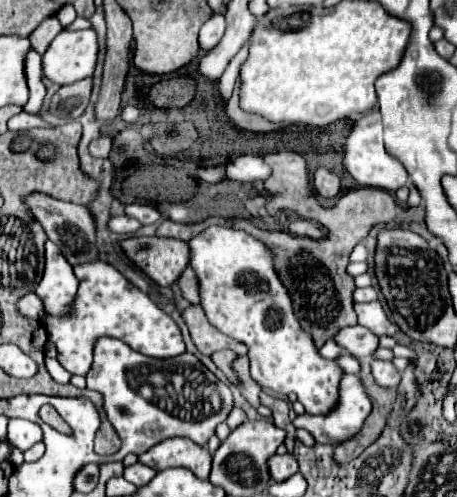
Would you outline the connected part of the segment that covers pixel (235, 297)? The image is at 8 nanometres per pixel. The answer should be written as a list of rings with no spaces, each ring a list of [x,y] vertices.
[[[214,225],[202,231],[202,235],[194,237],[190,243],[192,249],[192,261],[190,267],[196,271],[199,281],[202,307],[206,311],[206,317],[210,323],[216,323],[222,333],[242,341],[248,345],[248,357],[250,357],[250,373],[256,383],[260,383],[264,389],[272,389],[274,393],[288,395],[296,393],[298,401],[306,407],[306,413],[310,415],[328,415],[336,403],[338,403],[338,387],[344,371],[338,367],[336,361],[324,359],[318,353],[318,347],[314,345],[314,339],[310,333],[306,333],[294,313],[294,303],[288,295],[288,289],[280,281],[276,269],[274,269],[274,255],[268,245],[254,239],[248,233],[241,230],[220,227],[216,225],[216,239],[214,239]]]

